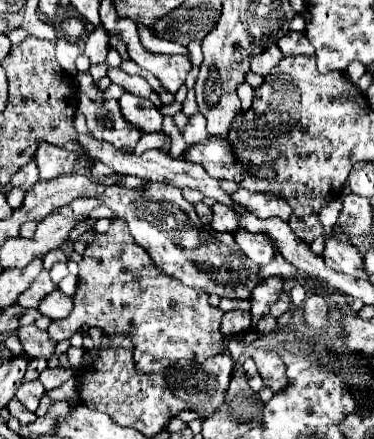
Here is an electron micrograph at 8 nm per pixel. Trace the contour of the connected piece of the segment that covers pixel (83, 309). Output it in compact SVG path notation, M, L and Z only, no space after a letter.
M115 217L111 221L111 227L105 234L96 234L95 241L85 249L83 259L79 261L79 285L73 295L73 311L67 319L53 321L47 329L49 339L53 343L59 343L63 339L69 339L77 329L81 327L101 327L105 333L121 333L127 329L127 325L135 325L135 367L141 369L141 373L153 373L163 371L167 367L173 367L177 361L187 359L193 363L203 363L205 359L217 355L223 351L225 337L219 333L223 311L217 307L211 307L207 301L207 293L195 287L187 287L179 283L177 279L157 271L153 261L149 259L145 249L139 246L129 229L125 227L125 221Z

